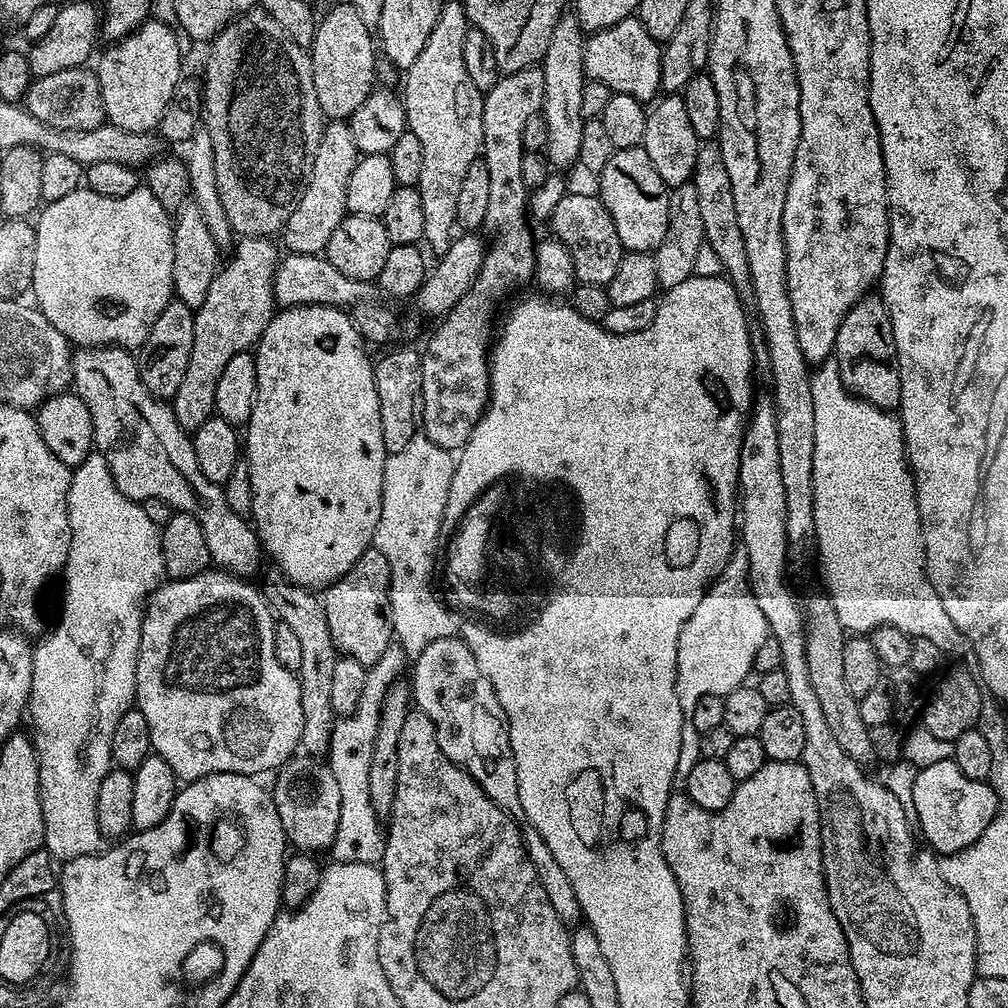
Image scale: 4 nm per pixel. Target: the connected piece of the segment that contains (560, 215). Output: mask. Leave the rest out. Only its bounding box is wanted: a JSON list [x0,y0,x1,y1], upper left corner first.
[550,191,626,285]

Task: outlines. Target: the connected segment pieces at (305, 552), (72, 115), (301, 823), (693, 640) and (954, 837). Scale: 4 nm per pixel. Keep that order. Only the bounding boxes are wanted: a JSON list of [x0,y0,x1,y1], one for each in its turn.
[[246,304,389,590],[22,66,106,132],[270,754,342,854],[676,550,769,714],[910,759,998,854]]

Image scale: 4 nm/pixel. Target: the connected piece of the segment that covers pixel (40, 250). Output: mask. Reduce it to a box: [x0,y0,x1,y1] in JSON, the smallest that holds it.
[30,186,174,349]

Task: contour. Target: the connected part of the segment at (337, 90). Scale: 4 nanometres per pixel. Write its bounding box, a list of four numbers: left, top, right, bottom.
[310,2,378,121]

